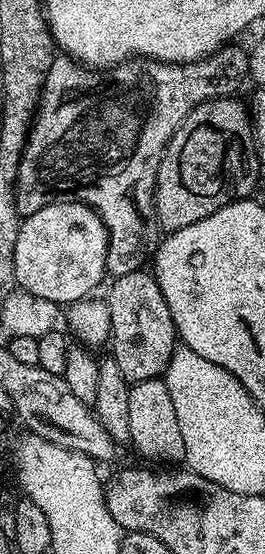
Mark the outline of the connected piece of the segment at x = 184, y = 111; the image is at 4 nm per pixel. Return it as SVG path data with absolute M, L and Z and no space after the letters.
M229 43L201 61L185 65L133 57L112 66L103 75L88 75L92 77L86 78L84 85L92 90L80 97L81 66L67 56L57 56L46 75L44 95L18 167L16 206L21 218L34 215L34 211L42 211L42 207L55 201L81 201L100 216L108 232L107 276L115 279L144 269L147 261L149 264L153 260L156 247L162 240L152 200L156 194L156 176L164 149L194 107L213 101L215 97L231 98L235 94L232 92L244 80L249 80L248 59L249 54L245 50L243 53L236 43Z

